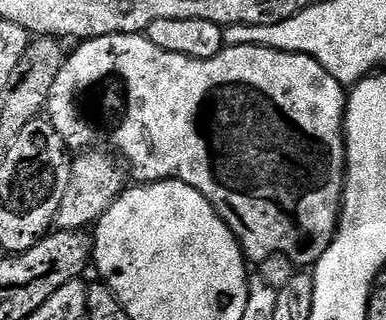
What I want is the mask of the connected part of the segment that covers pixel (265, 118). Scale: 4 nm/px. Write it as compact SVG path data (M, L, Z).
M113 34L105 38L93 38L82 41L76 48L79 49L72 56L70 53L64 59L61 70L51 84L45 105L46 119L50 120L68 149L106 149L116 157L123 156L122 163L125 168L127 163L126 171L131 171L139 182L173 179L193 186L193 190L204 196L227 223L248 261L262 262L270 256L284 256L296 266L311 266L321 258L321 254L330 246L331 239L335 236L335 227L339 224L345 171L343 112L347 109L348 93L344 85L339 84L337 78L333 78L333 74L326 72L316 60L305 54L262 48L256 44L232 44L208 60L161 50L161 46L153 46L153 42L149 42L145 34Z

